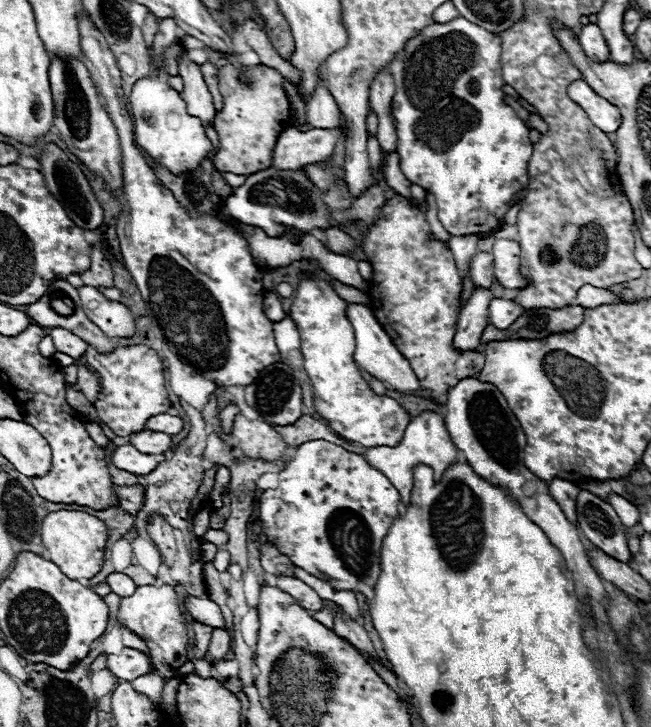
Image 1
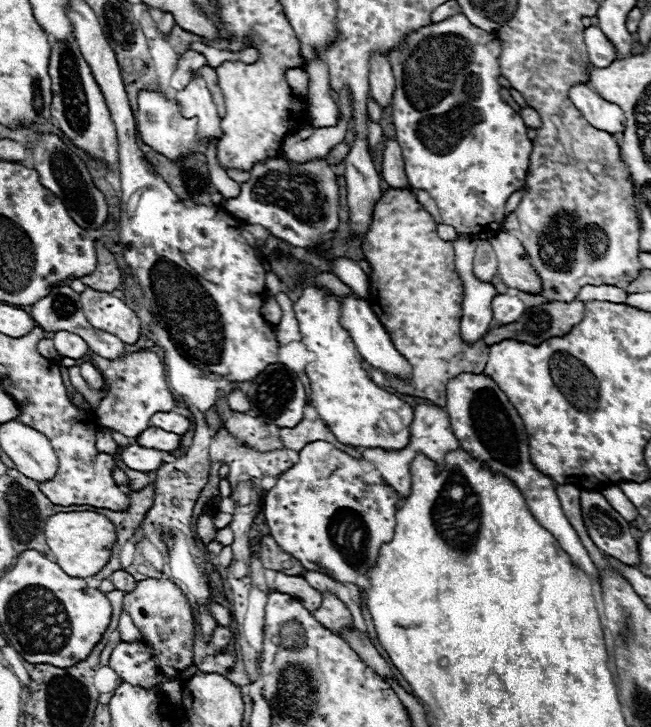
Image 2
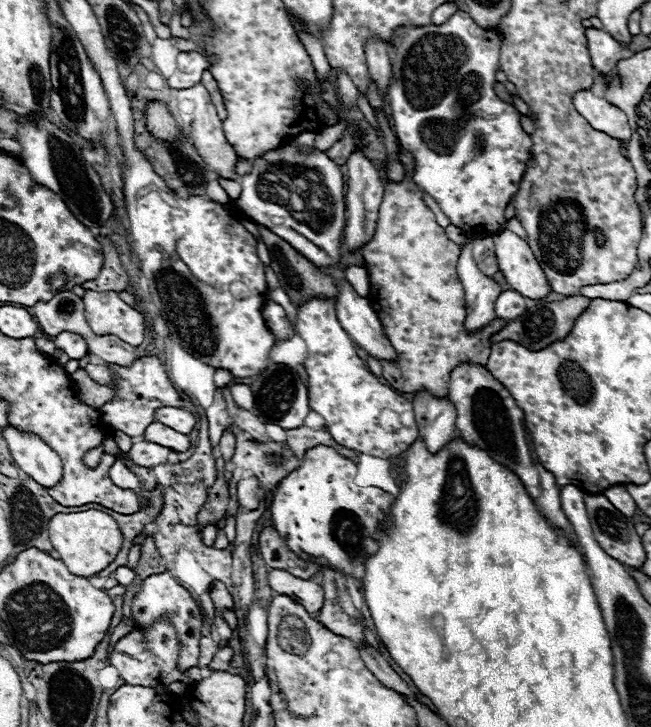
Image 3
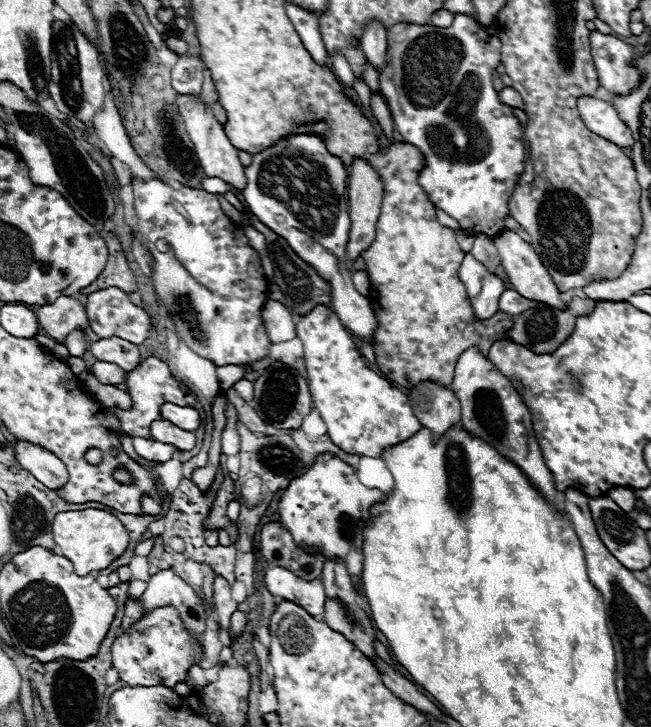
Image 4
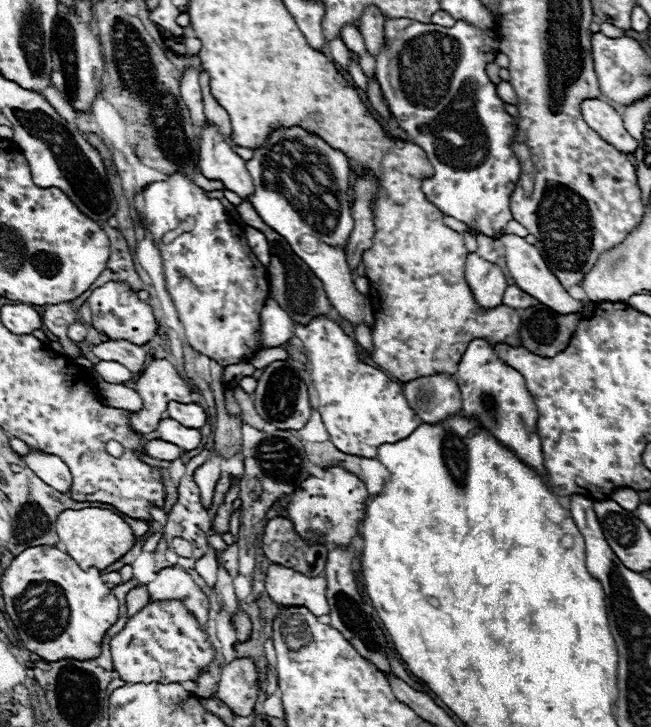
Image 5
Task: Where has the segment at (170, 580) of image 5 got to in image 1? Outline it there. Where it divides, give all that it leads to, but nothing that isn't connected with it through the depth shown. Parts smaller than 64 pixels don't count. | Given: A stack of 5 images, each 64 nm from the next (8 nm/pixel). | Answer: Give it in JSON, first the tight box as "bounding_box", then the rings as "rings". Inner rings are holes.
{"bounding_box":[118,584,188,678],"rings":[[[164,584],[160,588],[156,586],[140,586],[132,596],[126,596],[120,600],[118,608],[118,626],[126,626],[130,632],[140,636],[148,646],[148,658],[154,670],[164,676],[172,678],[176,676],[176,670],[188,662],[188,634],[184,626],[184,608],[182,600],[176,598],[176,592],[172,586]]]}

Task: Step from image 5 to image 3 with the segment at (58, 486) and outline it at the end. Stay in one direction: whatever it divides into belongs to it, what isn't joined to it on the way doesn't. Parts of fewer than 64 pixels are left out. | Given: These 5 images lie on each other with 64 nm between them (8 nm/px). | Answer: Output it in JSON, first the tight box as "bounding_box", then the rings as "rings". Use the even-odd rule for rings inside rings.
{"bounding_box":[2,426,62,488],"rings":[[[6,426],[2,430],[4,442],[16,462],[16,466],[32,476],[38,484],[50,488],[62,478],[62,462],[58,454],[40,436],[30,432],[20,432],[18,428]]]}

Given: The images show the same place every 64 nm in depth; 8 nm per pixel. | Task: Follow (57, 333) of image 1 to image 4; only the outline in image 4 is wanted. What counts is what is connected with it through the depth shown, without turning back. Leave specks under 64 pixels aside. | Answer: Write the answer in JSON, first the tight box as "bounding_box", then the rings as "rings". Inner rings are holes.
{"bounding_box":[64,330,88,358],"rings":[[[80,330],[70,332],[70,334],[66,336],[66,340],[64,340],[64,346],[68,348],[70,356],[78,356],[78,358],[80,358],[80,356],[86,352],[86,348],[88,348],[86,334],[84,334],[84,332],[80,332]]]}

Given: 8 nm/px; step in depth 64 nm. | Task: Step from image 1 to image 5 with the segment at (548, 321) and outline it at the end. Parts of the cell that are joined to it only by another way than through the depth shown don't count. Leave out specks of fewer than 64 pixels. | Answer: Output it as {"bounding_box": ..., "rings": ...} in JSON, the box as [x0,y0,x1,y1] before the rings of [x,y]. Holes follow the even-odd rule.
{"bounding_box":[520,304,580,356],"rings":[[[544,304],[520,312],[522,346],[538,356],[556,356],[562,352],[580,320],[580,314],[558,314]]]}

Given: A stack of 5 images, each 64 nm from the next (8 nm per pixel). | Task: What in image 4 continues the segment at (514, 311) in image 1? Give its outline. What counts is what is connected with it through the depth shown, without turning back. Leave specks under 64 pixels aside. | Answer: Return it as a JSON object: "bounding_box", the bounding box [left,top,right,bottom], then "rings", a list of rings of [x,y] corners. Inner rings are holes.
{"bounding_box":[498,290,530,316],"rings":[[[504,290],[498,300],[498,310],[508,312],[510,316],[518,316],[524,312],[524,308],[530,308],[530,300],[520,296],[516,290]]]}

